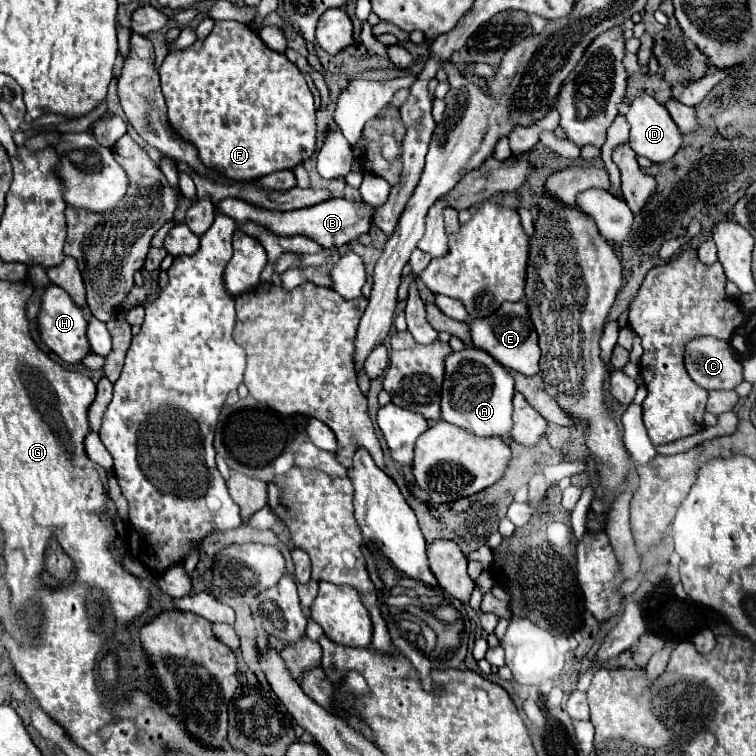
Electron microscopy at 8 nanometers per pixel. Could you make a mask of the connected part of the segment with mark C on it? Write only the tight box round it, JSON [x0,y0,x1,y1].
[685,336,743,390]

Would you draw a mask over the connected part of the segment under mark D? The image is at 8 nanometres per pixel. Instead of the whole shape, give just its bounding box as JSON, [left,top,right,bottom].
[625,96,681,162]

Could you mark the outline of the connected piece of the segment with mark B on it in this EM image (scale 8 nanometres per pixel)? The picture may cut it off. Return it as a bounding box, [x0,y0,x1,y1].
[217,198,375,248]

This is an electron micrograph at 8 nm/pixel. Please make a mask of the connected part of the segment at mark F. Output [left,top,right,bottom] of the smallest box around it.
[159,20,315,182]

